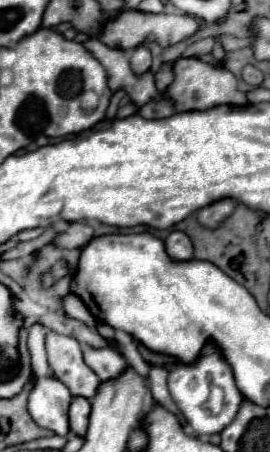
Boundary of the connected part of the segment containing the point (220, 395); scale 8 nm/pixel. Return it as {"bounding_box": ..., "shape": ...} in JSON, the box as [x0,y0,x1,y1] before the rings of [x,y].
{"bounding_box":[169,342,241,436],"shape":[[[207,342],[197,360],[191,364],[175,364],[169,372],[169,392],[181,414],[187,418],[187,424],[193,428],[195,436],[209,436],[221,432],[237,414],[237,406],[241,404],[241,392],[235,386],[233,370],[225,360],[223,352],[215,342]]]}

